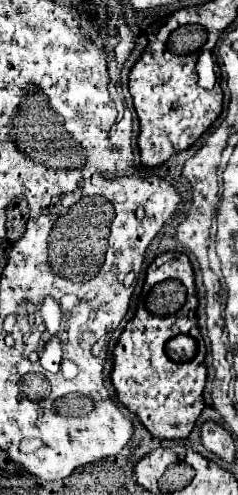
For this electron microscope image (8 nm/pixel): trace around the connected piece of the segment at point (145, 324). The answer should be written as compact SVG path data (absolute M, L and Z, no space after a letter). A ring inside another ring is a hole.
M166 252L157 256L147 269L143 291L139 297L142 299L144 293L149 293L151 286L155 286L155 282L163 282L167 279L177 279L183 282L183 286L187 286L187 302L183 304L183 310L179 310L179 314L171 314L171 318L155 318L155 314L147 314L147 310L143 310L143 306L137 306L137 320L129 320L127 328L123 330L123 334L119 336L119 342L113 350L113 372L111 372L111 382L117 390L117 398L123 406L129 408L129 412L133 412L141 424L151 432L151 436L159 438L159 440L183 440L189 436L189 432L195 426L197 416L203 410L203 388L205 388L205 380L207 380L207 368L203 366L203 358L205 358L205 346L201 342L201 338L197 338L197 318L195 318L195 308L197 308L197 298L195 298L195 286L193 286L193 270L191 264L187 260L185 254L177 254L177 252ZM177 334L193 334L195 340L199 342L199 350L195 354L193 360L189 362L173 362L167 358L165 354L165 342Z

